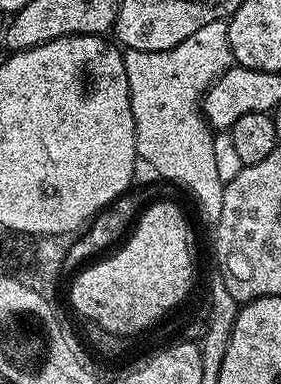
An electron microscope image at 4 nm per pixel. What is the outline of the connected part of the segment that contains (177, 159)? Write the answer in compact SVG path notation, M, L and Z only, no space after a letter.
M224 20L209 21L209 25L201 25L201 29L197 29L197 33L192 33L190 37L185 37L185 41L181 41L181 45L173 45L173 49L165 49L164 51L123 51L123 60L125 61L125 73L129 81L129 93L131 94L131 108L133 109L133 121L135 122L135 153L140 160L148 159L155 166L155 171L163 179L168 179L171 183L176 183L179 187L184 187L189 194L195 198L195 203L199 206L199 215L203 219L211 219L217 221L221 217L221 197L223 196L223 188L225 184L221 181L220 174L217 173L216 154L214 152L213 128L207 121L207 116L203 114L203 97L207 94L209 88L222 77L233 65L231 57L231 46L229 45L229 33L227 32L227 24Z

